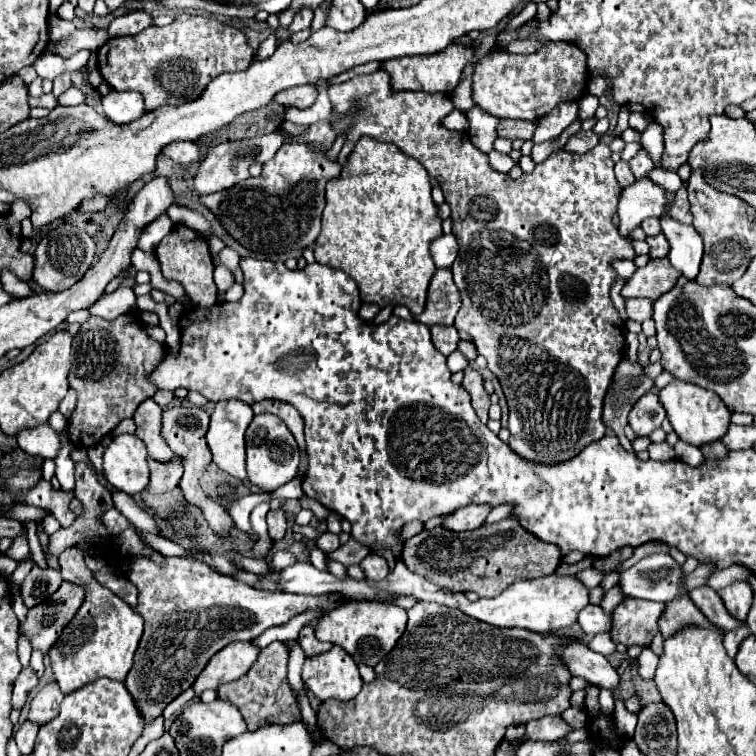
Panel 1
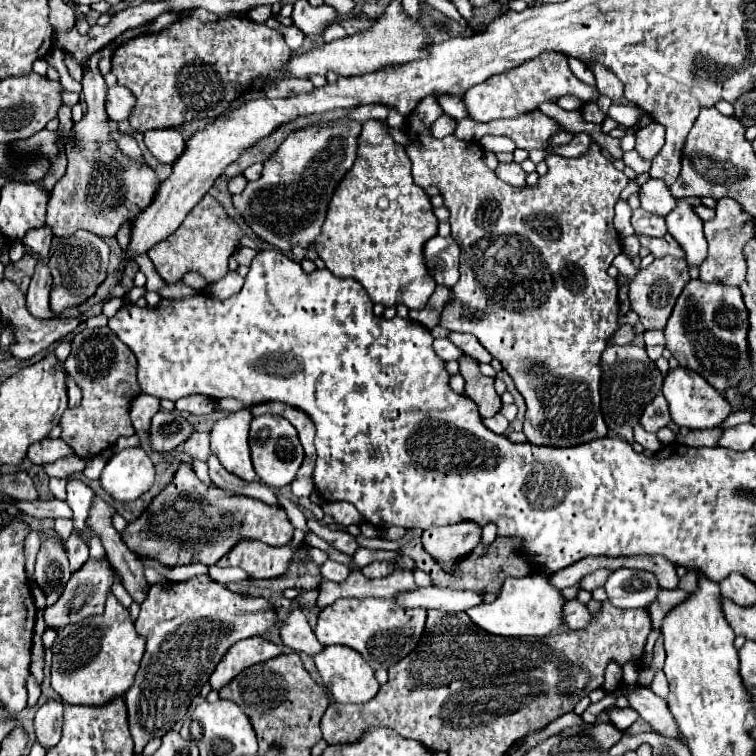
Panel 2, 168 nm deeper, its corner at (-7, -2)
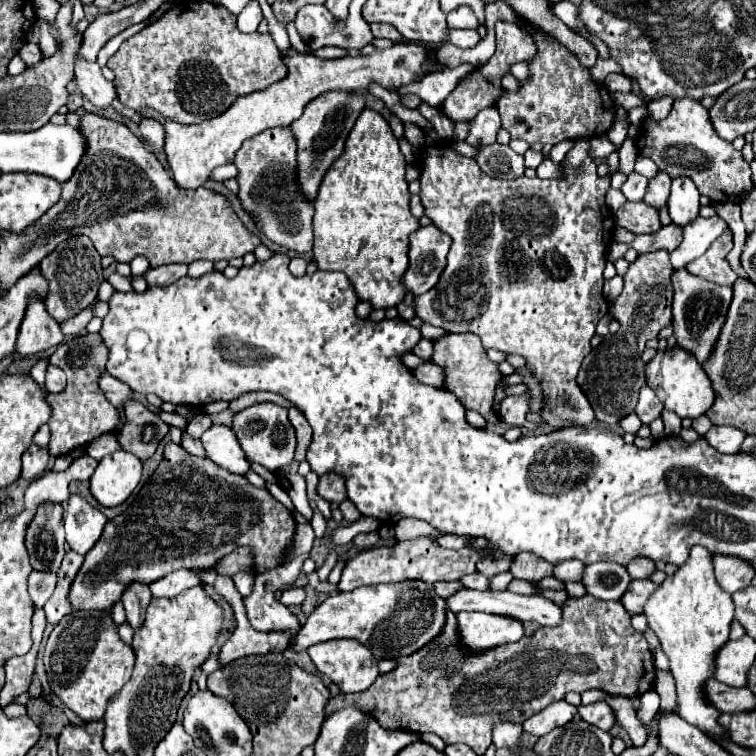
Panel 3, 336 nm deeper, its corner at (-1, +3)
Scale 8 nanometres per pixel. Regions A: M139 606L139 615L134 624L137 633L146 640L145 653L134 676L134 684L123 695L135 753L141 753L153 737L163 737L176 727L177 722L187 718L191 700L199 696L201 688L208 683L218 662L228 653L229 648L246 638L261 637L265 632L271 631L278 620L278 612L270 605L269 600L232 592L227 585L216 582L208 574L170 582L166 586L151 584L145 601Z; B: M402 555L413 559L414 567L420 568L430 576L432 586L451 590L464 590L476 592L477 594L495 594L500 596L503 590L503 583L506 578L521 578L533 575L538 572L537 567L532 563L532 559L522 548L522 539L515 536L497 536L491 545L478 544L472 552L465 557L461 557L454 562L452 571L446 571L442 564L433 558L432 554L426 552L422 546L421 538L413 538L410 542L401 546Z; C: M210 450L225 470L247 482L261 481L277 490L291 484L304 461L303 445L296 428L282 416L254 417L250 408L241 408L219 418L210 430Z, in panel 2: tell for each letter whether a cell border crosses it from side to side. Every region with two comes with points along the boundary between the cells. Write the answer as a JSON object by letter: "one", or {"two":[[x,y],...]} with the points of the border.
{"A":"one","B":"one","C":{"two":[[254,417],[250,421],[247,435],[252,467],[257,479]]}}

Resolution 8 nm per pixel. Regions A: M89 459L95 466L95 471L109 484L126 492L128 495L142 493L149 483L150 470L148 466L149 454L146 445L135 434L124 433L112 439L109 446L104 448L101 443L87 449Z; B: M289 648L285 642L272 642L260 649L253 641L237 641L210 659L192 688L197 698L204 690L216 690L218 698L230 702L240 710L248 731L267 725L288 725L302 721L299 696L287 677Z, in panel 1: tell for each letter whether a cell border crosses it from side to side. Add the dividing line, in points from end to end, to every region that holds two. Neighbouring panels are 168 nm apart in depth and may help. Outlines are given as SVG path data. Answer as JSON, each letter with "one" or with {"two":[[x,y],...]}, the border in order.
{"A":{"two":[[105,448],[101,464],[105,477]]},"B":{"two":[[261,649],[256,659],[241,676],[223,683],[216,690]]}}

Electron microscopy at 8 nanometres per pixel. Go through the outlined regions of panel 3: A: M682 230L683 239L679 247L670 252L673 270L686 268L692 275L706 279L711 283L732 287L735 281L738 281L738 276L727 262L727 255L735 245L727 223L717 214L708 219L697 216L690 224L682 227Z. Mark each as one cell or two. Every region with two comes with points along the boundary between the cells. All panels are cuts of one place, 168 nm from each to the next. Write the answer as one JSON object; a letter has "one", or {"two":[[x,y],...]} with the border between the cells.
{"A":{"two":[[727,228],[706,249],[686,267]]}}

